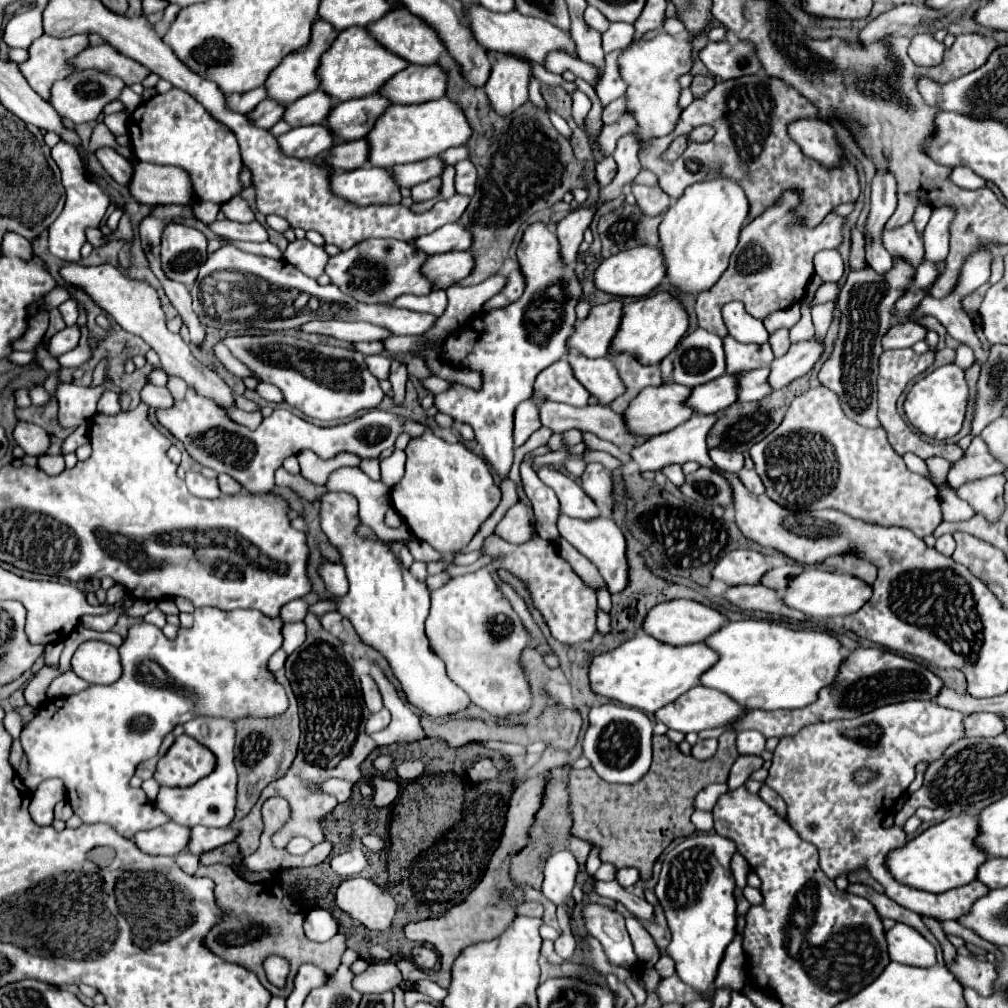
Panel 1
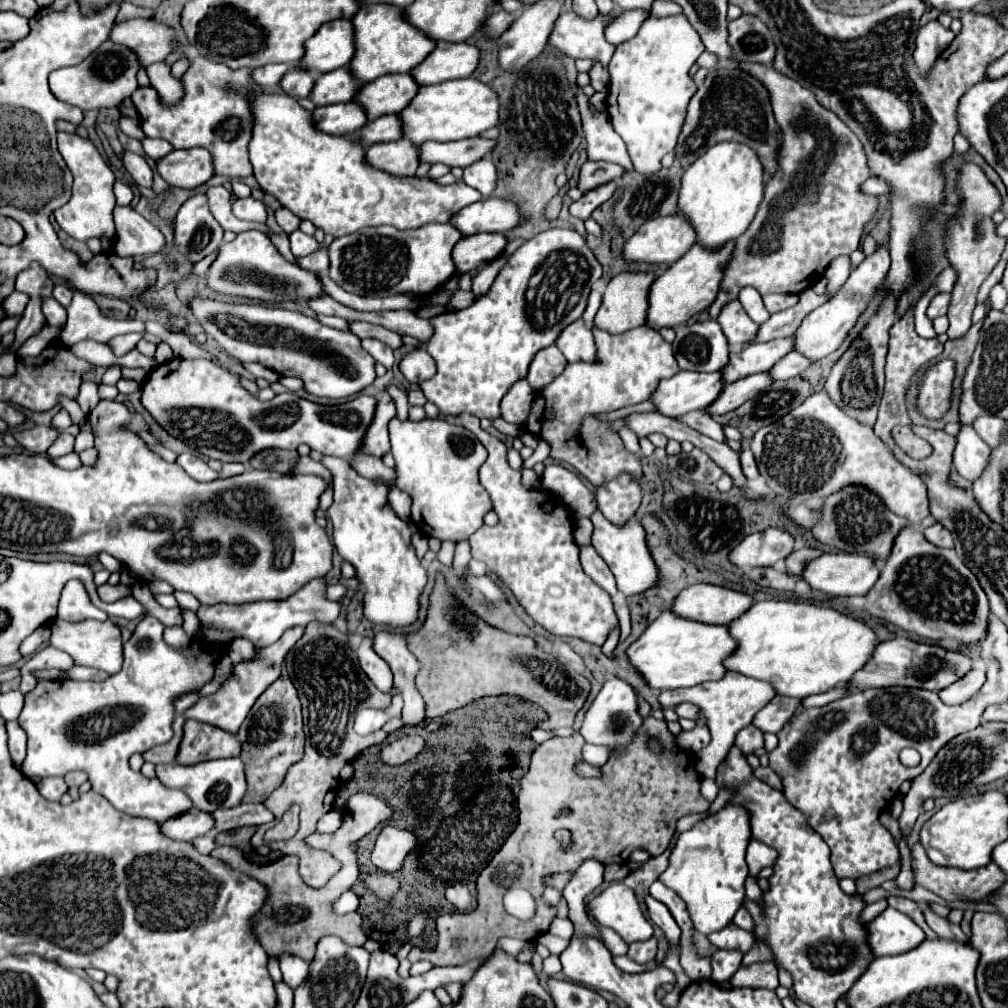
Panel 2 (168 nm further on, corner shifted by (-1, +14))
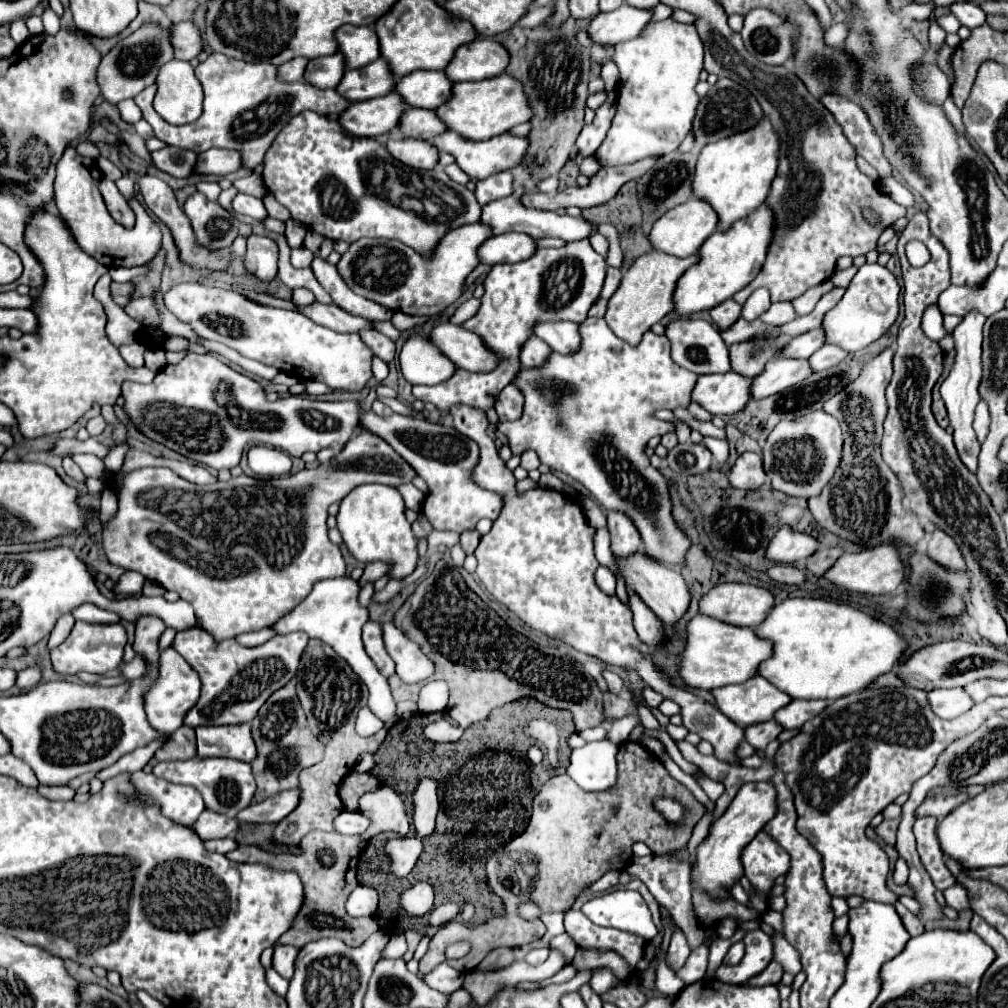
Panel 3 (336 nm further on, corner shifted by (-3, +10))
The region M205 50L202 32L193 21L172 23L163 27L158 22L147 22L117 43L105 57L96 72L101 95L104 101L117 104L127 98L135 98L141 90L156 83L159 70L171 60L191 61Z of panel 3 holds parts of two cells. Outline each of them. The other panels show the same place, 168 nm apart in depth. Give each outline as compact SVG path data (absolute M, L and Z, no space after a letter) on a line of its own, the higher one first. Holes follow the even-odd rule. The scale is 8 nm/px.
M193 21L172 23L170 26L174 59L191 61L205 50L202 32Z
M158 22L142 24L139 29L117 43L105 57L102 57L96 72L96 79L104 101L116 105L118 102L120 103L127 98L135 98L141 90L156 83L160 68L162 68L166 62L171 62L171 60L174 60L174 48L172 46L170 26L163 27L163 25Z

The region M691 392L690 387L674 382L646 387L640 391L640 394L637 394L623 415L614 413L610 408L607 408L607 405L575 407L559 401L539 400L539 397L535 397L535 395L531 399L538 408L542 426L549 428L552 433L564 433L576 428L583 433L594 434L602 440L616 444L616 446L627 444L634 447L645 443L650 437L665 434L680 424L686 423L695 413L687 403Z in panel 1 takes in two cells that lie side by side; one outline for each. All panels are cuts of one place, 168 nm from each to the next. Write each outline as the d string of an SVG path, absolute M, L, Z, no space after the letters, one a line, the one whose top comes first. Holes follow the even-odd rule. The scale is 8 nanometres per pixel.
M674 382L646 387L640 391L640 394L637 394L629 408L623 412L623 418L632 433L651 437L665 434L680 424L686 423L694 415L694 409L687 403L691 392L690 387Z
M533 395L531 399L533 399L535 406L538 408L542 426L549 428L552 433L564 433L567 430L576 428L583 433L594 434L598 436L598 438L602 438L602 440L607 440L616 444L616 446L624 446L627 444L630 447L643 444L651 437L632 433L632 431L629 430L629 425L625 422L623 415L614 413L610 408L607 408L607 405L575 407L559 401L552 402L539 400L539 397L535 397L535 395Z

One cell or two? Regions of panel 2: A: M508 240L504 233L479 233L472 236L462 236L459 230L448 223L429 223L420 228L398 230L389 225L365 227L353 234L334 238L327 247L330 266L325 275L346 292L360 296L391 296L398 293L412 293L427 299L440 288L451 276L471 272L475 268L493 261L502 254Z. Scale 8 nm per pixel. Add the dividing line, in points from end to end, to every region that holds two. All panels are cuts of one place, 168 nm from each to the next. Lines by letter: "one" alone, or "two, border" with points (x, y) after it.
A: two, border (462, 236), (454, 244), (451, 251), (455, 274)

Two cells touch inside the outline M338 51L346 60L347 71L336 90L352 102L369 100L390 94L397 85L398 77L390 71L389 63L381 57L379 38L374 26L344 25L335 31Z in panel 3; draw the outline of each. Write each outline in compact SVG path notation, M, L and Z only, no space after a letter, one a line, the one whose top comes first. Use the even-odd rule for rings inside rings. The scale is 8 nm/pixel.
M344 25L335 31L334 38L348 69L367 66L381 57L379 38L374 26Z
M385 58L370 62L367 66L347 69L336 90L352 102L369 100L390 94L397 85L398 77L390 71Z

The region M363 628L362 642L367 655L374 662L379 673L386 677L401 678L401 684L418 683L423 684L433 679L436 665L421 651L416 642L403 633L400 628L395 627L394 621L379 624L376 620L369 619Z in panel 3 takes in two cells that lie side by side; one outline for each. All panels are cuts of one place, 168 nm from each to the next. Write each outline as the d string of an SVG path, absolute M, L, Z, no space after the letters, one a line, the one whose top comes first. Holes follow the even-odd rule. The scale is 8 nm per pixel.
M369 619L362 628L362 642L367 655L374 662L379 673L386 677L395 678L396 665L389 653L387 653L387 649L385 649L382 624L379 624L376 620Z
M394 621L382 624L382 637L387 653L396 665L395 678L401 678L401 684L423 684L433 679L436 665L421 651L416 642L395 627Z

